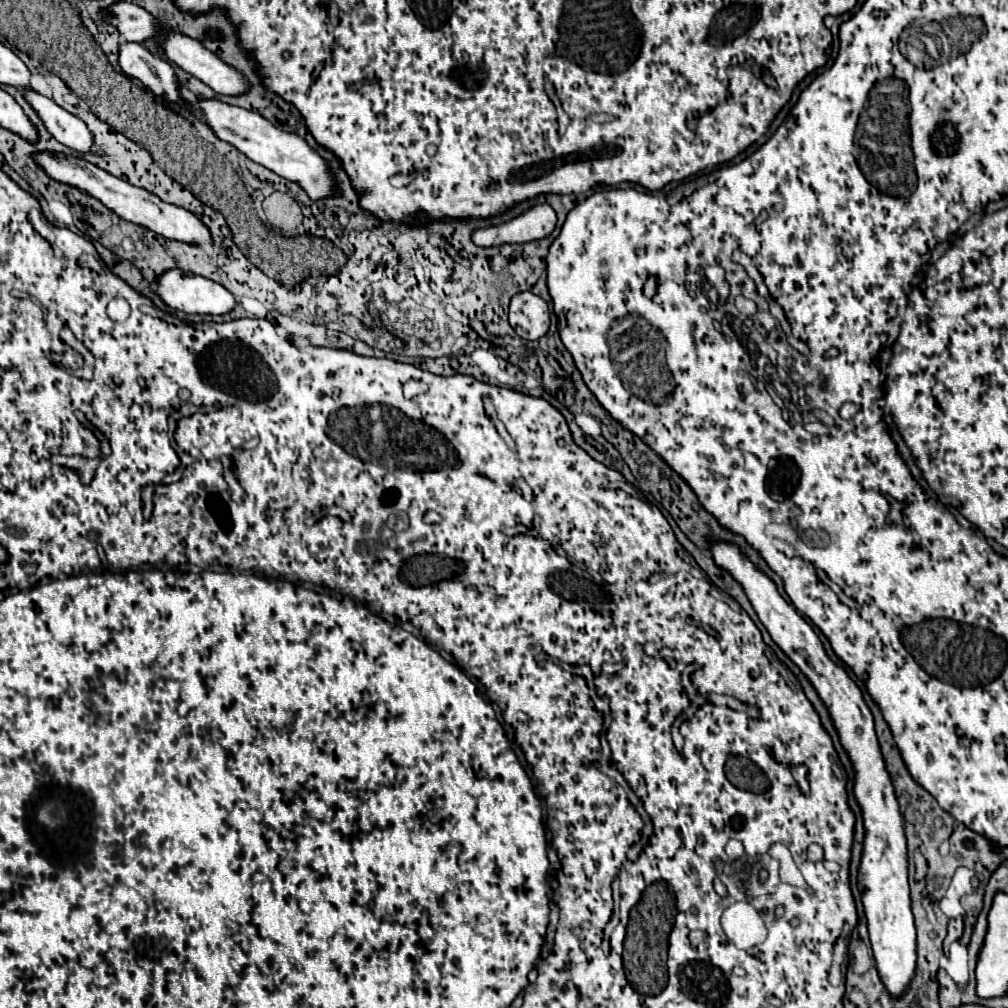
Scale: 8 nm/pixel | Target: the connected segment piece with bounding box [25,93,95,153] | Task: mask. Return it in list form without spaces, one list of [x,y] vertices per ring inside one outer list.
[[[25,93],[25,97],[33,105],[33,109],[41,115],[41,119],[45,121],[45,127],[59,143],[75,149],[77,153],[95,153],[93,133],[79,117],[67,113],[53,99],[41,93]]]

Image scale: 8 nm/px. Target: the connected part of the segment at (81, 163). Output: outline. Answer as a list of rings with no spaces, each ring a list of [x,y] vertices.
[[[39,153],[35,157],[37,157],[37,163],[47,171],[49,177],[89,193],[91,197],[99,199],[109,209],[113,209],[119,217],[123,217],[123,219],[127,219],[131,223],[143,225],[143,227],[147,227],[147,229],[151,229],[151,231],[155,231],[159,235],[163,235],[165,239],[175,239],[175,241],[183,241],[183,243],[189,243],[189,245],[205,245],[205,243],[211,245],[213,243],[211,241],[211,231],[191,211],[169,205],[169,203],[161,201],[157,195],[153,195],[153,193],[149,193],[149,191],[145,191],[141,187],[129,185],[127,181],[121,181],[121,179],[109,175],[107,171],[95,167],[93,163],[89,163],[89,161],[81,159],[81,157],[51,155],[51,153]]]

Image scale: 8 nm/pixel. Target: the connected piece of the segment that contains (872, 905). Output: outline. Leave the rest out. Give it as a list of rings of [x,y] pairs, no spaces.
[[[711,541],[709,553],[721,569],[729,571],[737,583],[745,589],[759,621],[769,631],[771,639],[797,663],[797,667],[809,677],[813,687],[817,689],[819,697],[827,705],[833,723],[839,731],[839,739],[849,753],[853,767],[855,767],[855,787],[853,793],[863,809],[865,821],[865,843],[863,843],[863,857],[859,867],[859,889],[863,893],[863,907],[869,923],[869,937],[875,967],[879,971],[881,983],[891,999],[905,997],[907,989],[917,971],[917,933],[915,921],[911,913],[911,899],[909,899],[909,883],[907,883],[907,843],[903,833],[903,815],[899,811],[899,803],[895,797],[893,783],[889,773],[885,771],[885,763],[879,751],[879,743],[873,729],[873,715],[863,699],[861,689],[855,681],[847,675],[847,671],[829,659],[821,639],[811,629],[811,625],[791,607],[781,593],[777,591],[775,583],[759,571],[745,553],[729,541]]]

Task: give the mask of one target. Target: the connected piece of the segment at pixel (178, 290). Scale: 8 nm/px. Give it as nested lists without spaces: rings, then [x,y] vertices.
[[[171,269],[157,281],[159,297],[173,309],[199,315],[227,315],[237,307],[237,299],[221,283],[215,283],[181,269]]]

